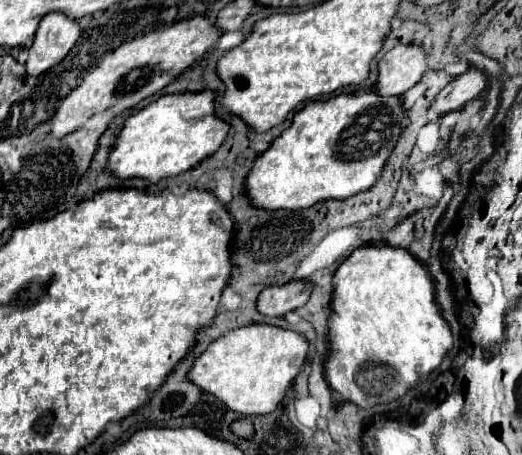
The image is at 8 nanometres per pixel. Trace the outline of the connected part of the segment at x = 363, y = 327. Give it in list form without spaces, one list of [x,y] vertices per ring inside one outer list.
[[[391,245],[359,247],[335,271],[333,287],[333,315],[329,317],[331,347],[325,361],[325,377],[335,397],[341,401],[355,403],[363,409],[393,403],[427,381],[451,351],[451,327],[437,303],[435,281],[431,279],[427,265],[419,263],[409,251]]]

